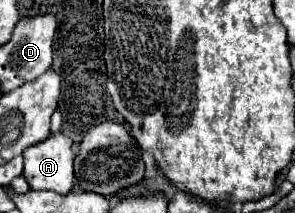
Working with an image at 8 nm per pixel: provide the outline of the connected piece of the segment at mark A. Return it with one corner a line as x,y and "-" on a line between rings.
58,132
48,140
24,150
24,178
30,190
52,190
68,194
74,186
74,144

